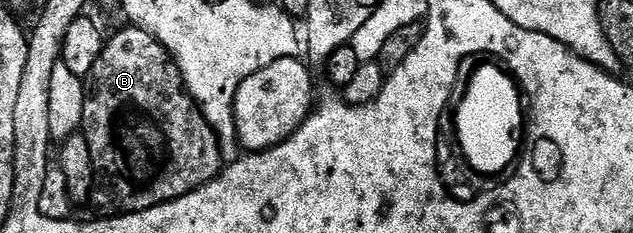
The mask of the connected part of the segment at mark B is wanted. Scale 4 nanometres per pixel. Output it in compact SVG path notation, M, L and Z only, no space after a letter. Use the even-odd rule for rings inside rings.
M125 26L125 31L120 31L116 36L109 38L104 44L102 53L98 53L98 61L94 61L94 69L86 76L86 94L84 97L84 121L82 133L90 145L90 157L94 161L96 170L96 185L92 193L91 202L101 207L101 212L113 215L129 215L146 209L154 209L163 203L174 201L202 185L206 185L211 179L215 179L222 170L224 158L220 152L220 139L216 131L210 129L206 117L200 112L198 104L192 100L192 94L184 86L184 78L173 61L172 55L167 47L160 44L160 40L146 33L141 27Z

